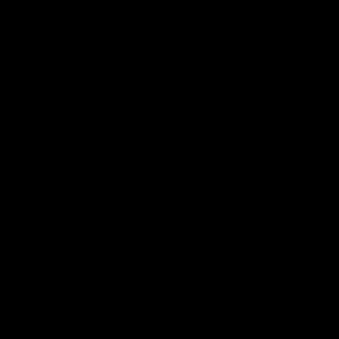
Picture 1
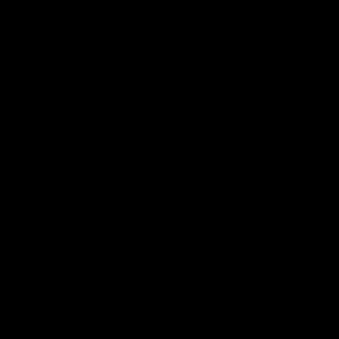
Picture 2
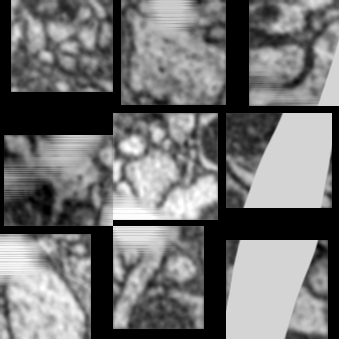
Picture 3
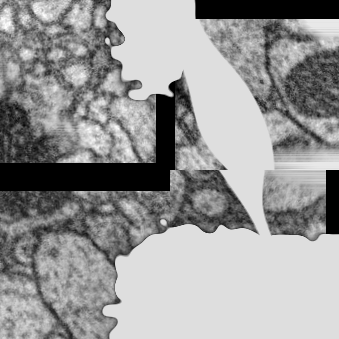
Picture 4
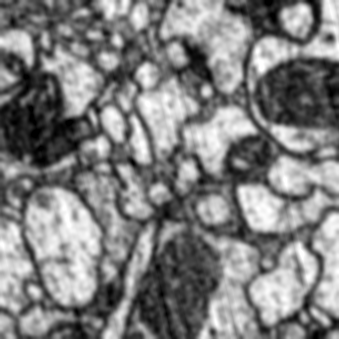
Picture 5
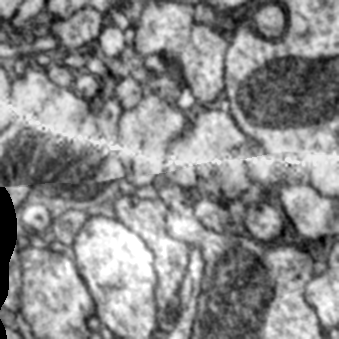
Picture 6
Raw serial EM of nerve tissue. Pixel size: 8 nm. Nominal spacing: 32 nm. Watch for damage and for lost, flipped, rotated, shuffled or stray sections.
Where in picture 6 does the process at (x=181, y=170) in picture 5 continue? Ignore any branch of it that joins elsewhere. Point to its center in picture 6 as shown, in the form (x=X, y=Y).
(x=234, y=182)

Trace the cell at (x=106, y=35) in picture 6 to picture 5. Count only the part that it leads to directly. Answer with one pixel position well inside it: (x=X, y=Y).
(x=139, y=18)

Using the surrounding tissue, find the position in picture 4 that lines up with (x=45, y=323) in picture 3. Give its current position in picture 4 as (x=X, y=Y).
(x=75, y=285)

